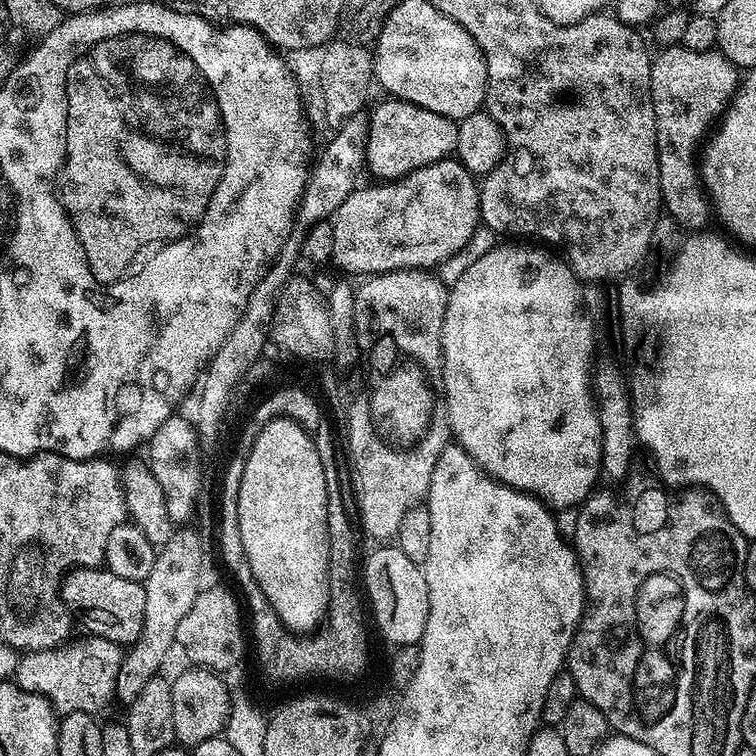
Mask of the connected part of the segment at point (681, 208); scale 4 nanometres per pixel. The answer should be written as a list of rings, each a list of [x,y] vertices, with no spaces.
[[[664,46],[661,49],[661,52],[657,51],[652,58],[650,90],[652,91],[652,105],[656,119],[656,149],[658,150],[662,208],[667,215],[669,212],[682,227],[692,228],[688,230],[704,230],[707,229],[704,227],[708,224],[710,196],[706,191],[705,181],[702,179],[698,153],[709,135],[707,132],[711,130],[712,123],[721,115],[720,120],[729,105],[733,103],[733,97],[738,91],[742,76],[736,65],[728,61],[719,50],[695,52],[683,46]]]

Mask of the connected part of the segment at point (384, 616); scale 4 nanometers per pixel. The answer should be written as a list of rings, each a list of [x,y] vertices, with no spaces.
[[[399,546],[373,548],[364,560],[364,568],[362,560],[362,584],[368,587],[368,600],[376,615],[376,624],[392,646],[419,645],[428,617],[428,587],[423,567],[410,562]]]

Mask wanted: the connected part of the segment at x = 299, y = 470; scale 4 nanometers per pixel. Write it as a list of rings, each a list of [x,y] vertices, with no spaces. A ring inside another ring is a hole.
[[[280,415],[268,424],[262,426],[261,433],[254,441],[246,458],[245,469],[242,470],[242,478],[238,486],[238,530],[242,530],[242,546],[246,546],[246,558],[250,562],[250,568],[254,570],[254,576],[258,586],[266,594],[268,604],[274,606],[279,613],[280,620],[288,629],[293,631],[308,632],[318,620],[325,619],[328,610],[328,563],[330,562],[330,538],[327,534],[327,490],[326,475],[323,474],[321,449],[312,441],[313,433],[308,431],[298,421],[287,415]]]

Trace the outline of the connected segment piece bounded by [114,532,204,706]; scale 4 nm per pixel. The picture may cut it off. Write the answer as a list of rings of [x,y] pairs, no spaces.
[[[192,532],[173,535],[170,542],[166,542],[157,551],[156,561],[150,574],[142,583],[146,590],[146,614],[142,634],[136,639],[120,657],[120,669],[116,679],[115,699],[121,700],[124,706],[132,704],[138,694],[161,671],[168,651],[176,644],[178,622],[186,618],[186,610],[194,606],[196,595],[202,591],[200,580],[200,567],[204,564],[204,548],[200,540]]]

